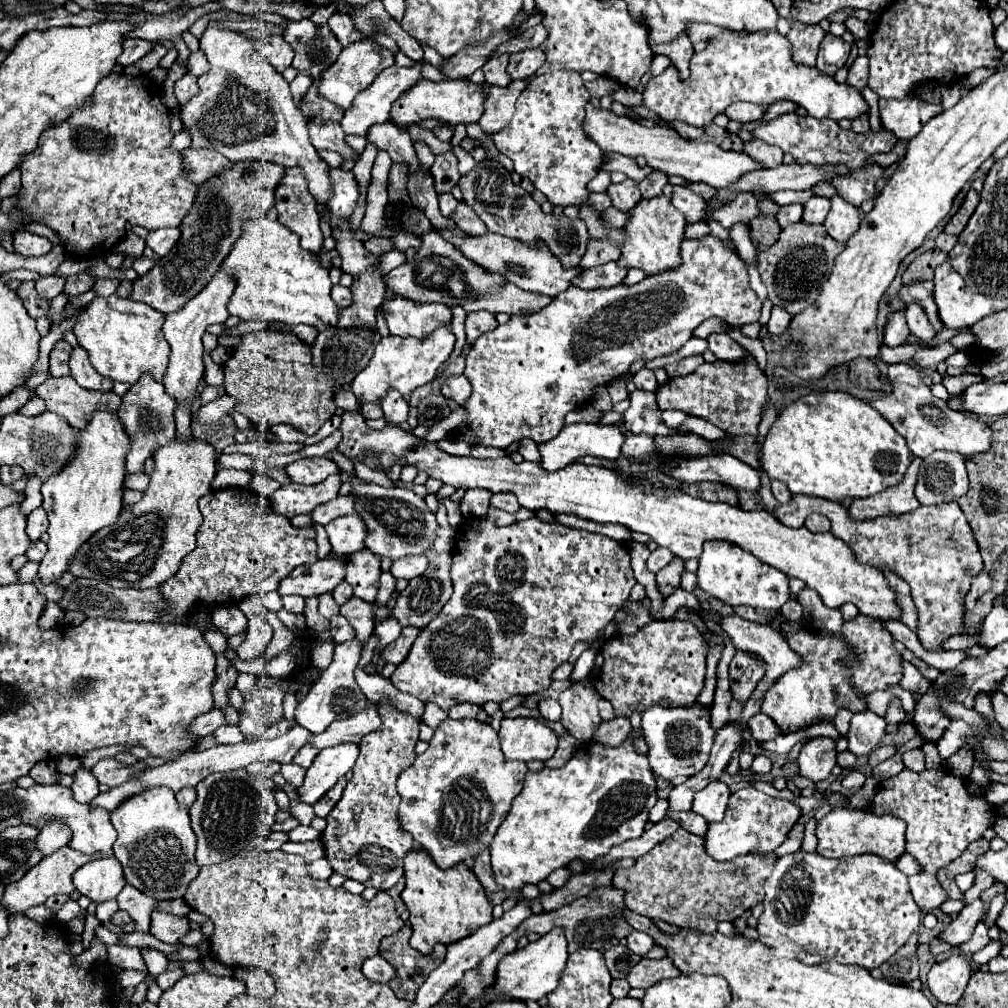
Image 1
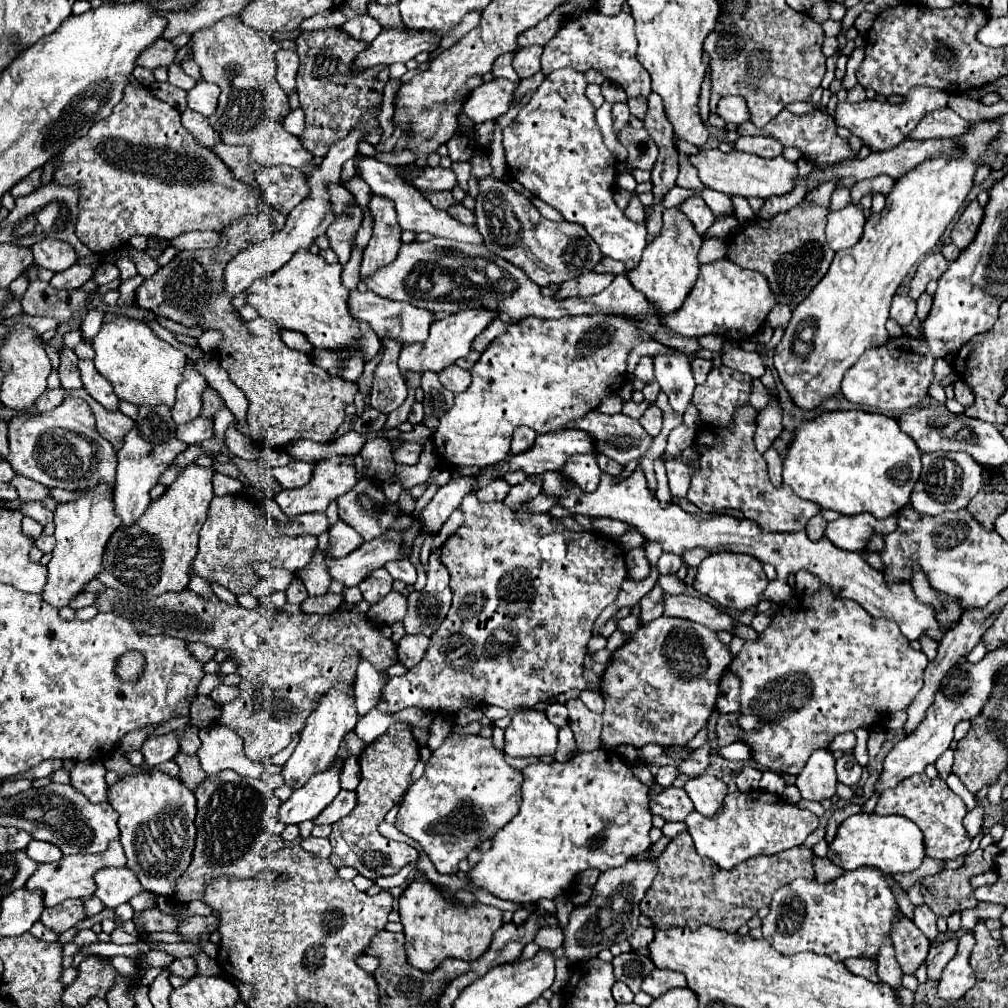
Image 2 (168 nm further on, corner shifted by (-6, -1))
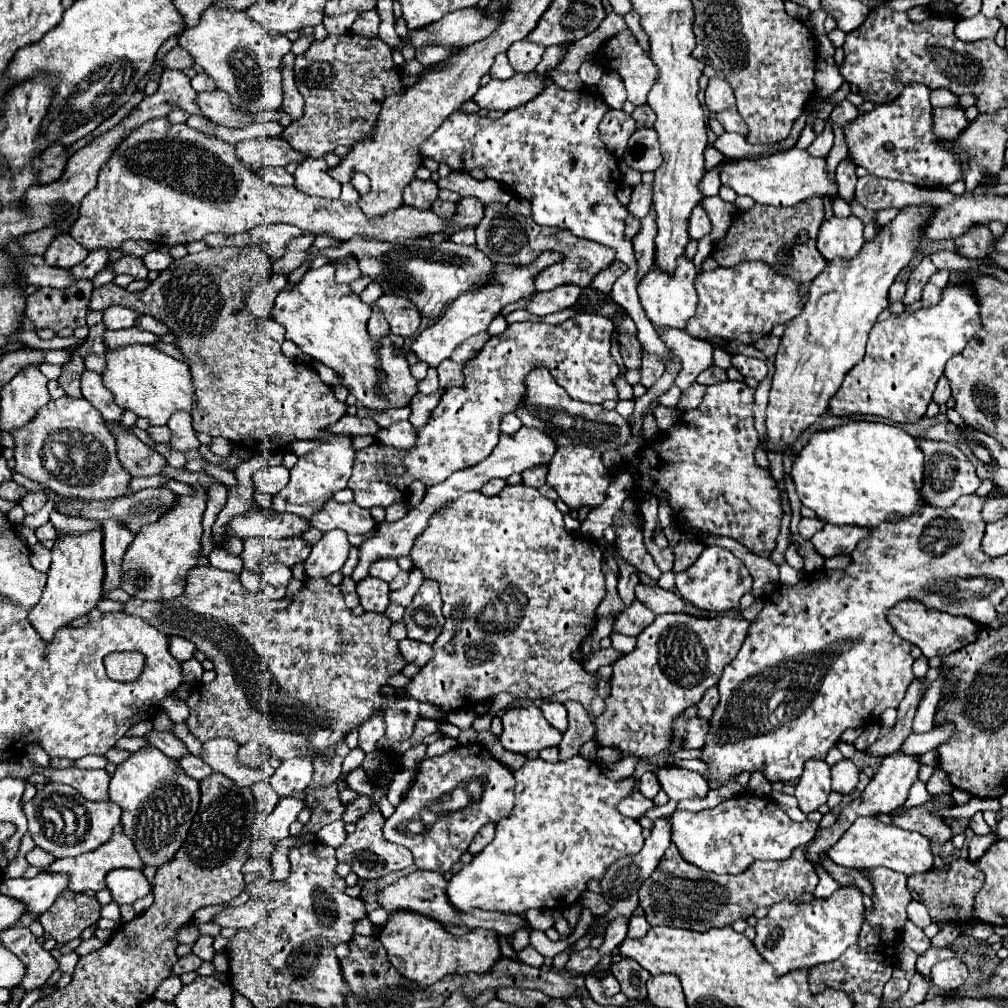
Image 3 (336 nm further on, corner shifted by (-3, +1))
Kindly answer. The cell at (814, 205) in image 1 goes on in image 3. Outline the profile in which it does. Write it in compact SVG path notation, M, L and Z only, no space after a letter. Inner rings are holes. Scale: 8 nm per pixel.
M848 155L838 167L836 167L836 183L838 183L838 191L840 197L844 201L852 201L854 199L854 187L856 187L856 165L852 161L852 157Z

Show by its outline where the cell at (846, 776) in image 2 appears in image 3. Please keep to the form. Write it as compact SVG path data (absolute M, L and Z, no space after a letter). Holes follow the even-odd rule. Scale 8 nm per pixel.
M842 759L832 767L832 791L840 795L848 795L858 783L858 769L852 761Z

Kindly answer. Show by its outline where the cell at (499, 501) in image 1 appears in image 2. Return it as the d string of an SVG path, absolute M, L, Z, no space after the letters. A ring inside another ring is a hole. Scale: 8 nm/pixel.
M523 481L519 485L513 485L509 495L503 499L505 505L513 507L513 505L519 505L519 503L527 503L531 501L533 497L537 497L541 491L539 491L539 483L531 483L531 481Z

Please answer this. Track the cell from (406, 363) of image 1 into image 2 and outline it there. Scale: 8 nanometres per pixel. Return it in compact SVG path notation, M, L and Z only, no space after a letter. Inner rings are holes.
M471 309L471 311L463 311L463 313L455 313L449 315L445 319L439 319L431 325L429 329L429 337L423 343L403 343L401 345L401 353L399 353L399 369L401 373L413 375L419 373L423 375L425 371L435 371L441 373L445 367L453 365L457 359L469 355L471 351L471 343L473 339L495 319L495 315L491 315L491 311L479 311L479 309Z

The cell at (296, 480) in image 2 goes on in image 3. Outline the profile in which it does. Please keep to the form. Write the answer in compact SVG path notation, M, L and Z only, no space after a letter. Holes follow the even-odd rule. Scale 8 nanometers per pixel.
M278 465L278 467L264 467L260 471L256 471L252 475L252 483L254 489L260 493L268 493L268 495L276 495L280 489L284 489L284 485L288 483L288 469Z

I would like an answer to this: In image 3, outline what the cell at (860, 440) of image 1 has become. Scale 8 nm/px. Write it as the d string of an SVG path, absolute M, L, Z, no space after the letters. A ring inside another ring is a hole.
M854 421L814 433L794 461L792 481L802 505L812 509L820 521L874 529L882 521L910 517L926 505L920 493L922 473L924 455L918 441L900 425Z

